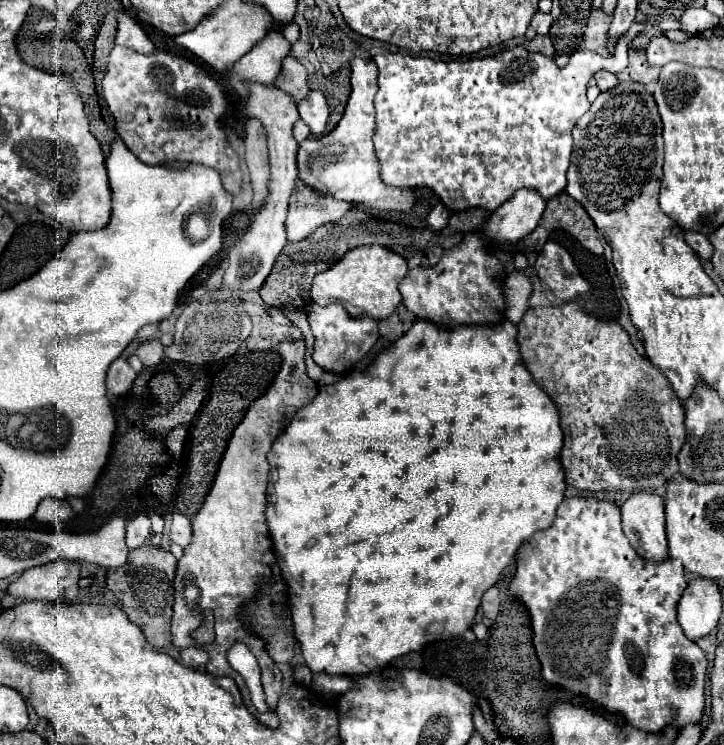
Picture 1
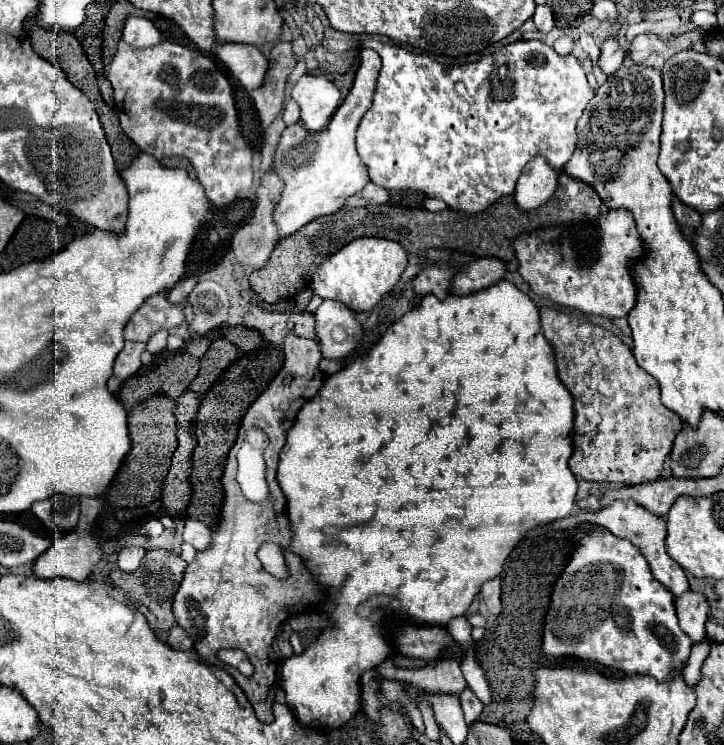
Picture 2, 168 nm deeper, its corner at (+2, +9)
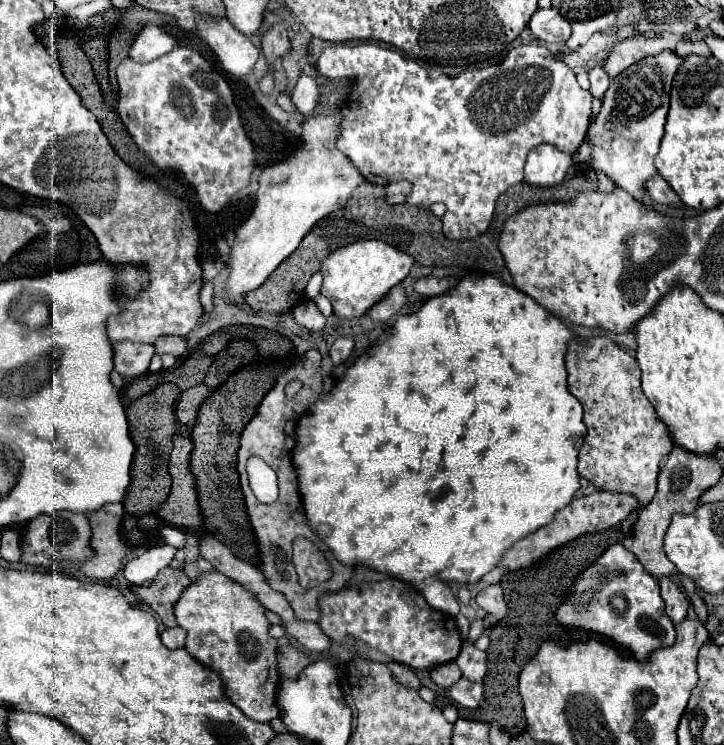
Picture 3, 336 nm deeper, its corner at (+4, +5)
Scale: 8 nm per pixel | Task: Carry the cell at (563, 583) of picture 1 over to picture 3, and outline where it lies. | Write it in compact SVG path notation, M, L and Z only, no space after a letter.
M620 543L612 545L578 577L558 611L558 623L562 627L580 627L600 633L614 643L628 647L636 659L646 659L652 651L668 647L676 639L674 625L664 611L658 579L652 577Z

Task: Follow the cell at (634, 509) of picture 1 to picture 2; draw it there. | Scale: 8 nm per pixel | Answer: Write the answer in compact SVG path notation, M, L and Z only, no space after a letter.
M618 499L618 501L614 501L612 505L608 505L606 509L600 509L600 511L597 512L578 514L578 523L585 521L598 523L598 525L606 527L610 533L614 533L616 537L634 543L634 545L640 549L640 553L646 557L646 561L648 561L654 577L656 577L662 585L666 585L666 589L668 589L674 597L682 595L682 593L688 589L686 573L682 571L680 565L674 563L674 559L666 553L666 547L664 547L664 545L666 545L666 543L664 543L664 539L666 539L666 517L658 517L656 513L650 513L648 509L642 509L642 505L638 507L636 501L624 501L624 499Z

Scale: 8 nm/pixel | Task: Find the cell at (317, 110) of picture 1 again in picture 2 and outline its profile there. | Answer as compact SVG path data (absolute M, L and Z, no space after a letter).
M304 75L292 89L292 99L300 105L300 119L308 131L328 125L340 105L340 91L322 75Z

